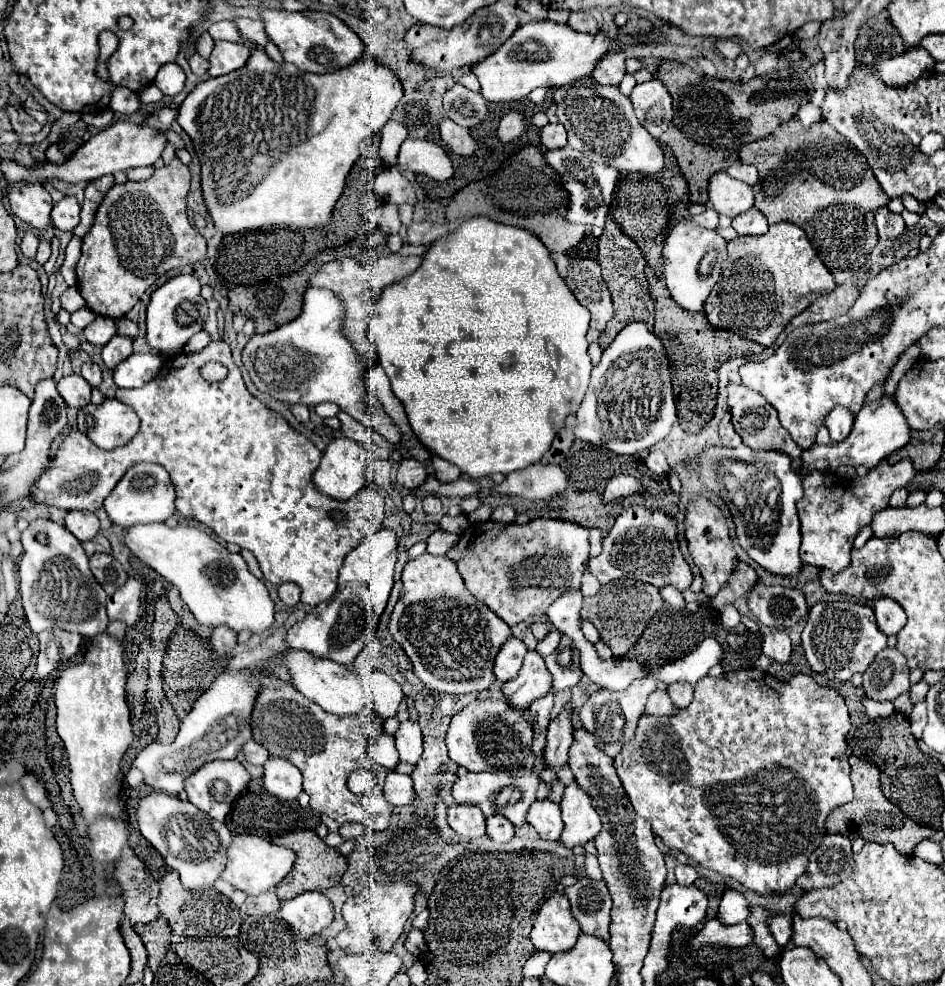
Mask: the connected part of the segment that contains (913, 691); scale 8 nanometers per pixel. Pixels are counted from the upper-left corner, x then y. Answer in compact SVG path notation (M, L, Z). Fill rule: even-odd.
M920 681L920 683L916 683L916 685L912 685L910 687L910 695L912 695L912 703L916 705L916 703L920 703L920 701L924 701L924 697L926 697L926 693L928 693L928 685L924 683L924 681Z

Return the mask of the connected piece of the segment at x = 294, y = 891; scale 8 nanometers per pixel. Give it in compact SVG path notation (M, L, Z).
M294 831L282 837L274 837L272 839L276 845L284 845L296 851L296 863L292 867L292 871L288 873L288 877L284 877L284 881L276 887L276 895L286 901L292 899L300 893L306 891L322 891L326 887L334 887L340 883L344 871L346 871L346 857L340 855L334 847L326 845L314 831Z

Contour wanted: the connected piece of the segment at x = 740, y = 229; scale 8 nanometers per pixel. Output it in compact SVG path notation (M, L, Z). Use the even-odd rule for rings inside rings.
M748 209L732 219L732 227L736 229L738 235L762 235L768 231L766 217L756 209Z

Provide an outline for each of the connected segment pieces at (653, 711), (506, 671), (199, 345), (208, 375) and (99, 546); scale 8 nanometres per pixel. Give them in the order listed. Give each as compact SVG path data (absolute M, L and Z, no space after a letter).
M656 689L650 697L648 697L648 703L646 703L646 713L648 715L672 715L676 711L676 707L672 705L670 697L666 691L660 691Z
M516 637L508 639L502 645L502 649L500 649L500 653L496 655L496 661L494 661L496 679L506 683L512 677L516 677L518 671L520 671L520 665L522 665L522 659L524 659L526 651L528 649L526 649L526 645L520 639L516 639Z
M200 331L200 333L196 333L186 345L184 345L184 353L198 353L198 351L202 351L206 345L210 343L210 335L208 335L208 331Z
M210 361L210 363L206 363L206 365L200 369L200 375L202 375L206 381L216 383L216 381L224 381L224 379L226 379L228 369L226 369L222 363Z
M96 535L92 541L82 543L82 547L84 547L84 551L86 551L88 555L92 555L92 553L110 553L110 551L112 551L110 541L108 541L104 535Z

